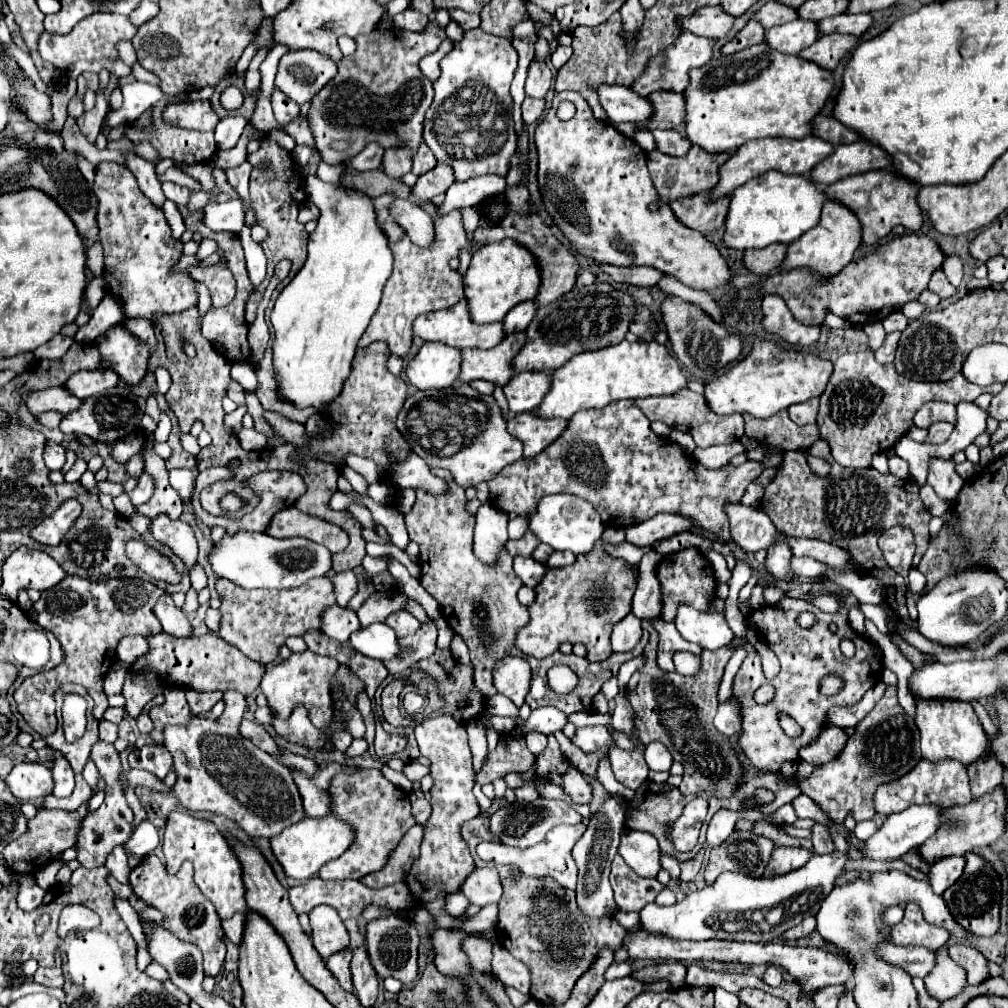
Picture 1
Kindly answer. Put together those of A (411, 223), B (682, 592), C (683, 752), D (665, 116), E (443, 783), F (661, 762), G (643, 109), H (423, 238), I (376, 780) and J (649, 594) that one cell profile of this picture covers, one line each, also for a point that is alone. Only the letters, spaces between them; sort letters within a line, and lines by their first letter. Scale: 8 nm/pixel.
A H
B
C
D
E
F
G
I
J

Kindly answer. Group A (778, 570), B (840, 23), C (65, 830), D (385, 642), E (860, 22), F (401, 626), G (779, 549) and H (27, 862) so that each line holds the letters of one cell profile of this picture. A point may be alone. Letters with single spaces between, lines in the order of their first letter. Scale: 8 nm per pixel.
A G
B E
C H
D
F

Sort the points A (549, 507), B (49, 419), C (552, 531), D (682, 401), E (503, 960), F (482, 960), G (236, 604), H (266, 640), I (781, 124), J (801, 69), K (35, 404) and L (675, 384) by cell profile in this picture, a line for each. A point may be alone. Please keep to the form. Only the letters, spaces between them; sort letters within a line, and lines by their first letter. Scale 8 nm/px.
A C
B
D
E
F
G H
I J
K
L

